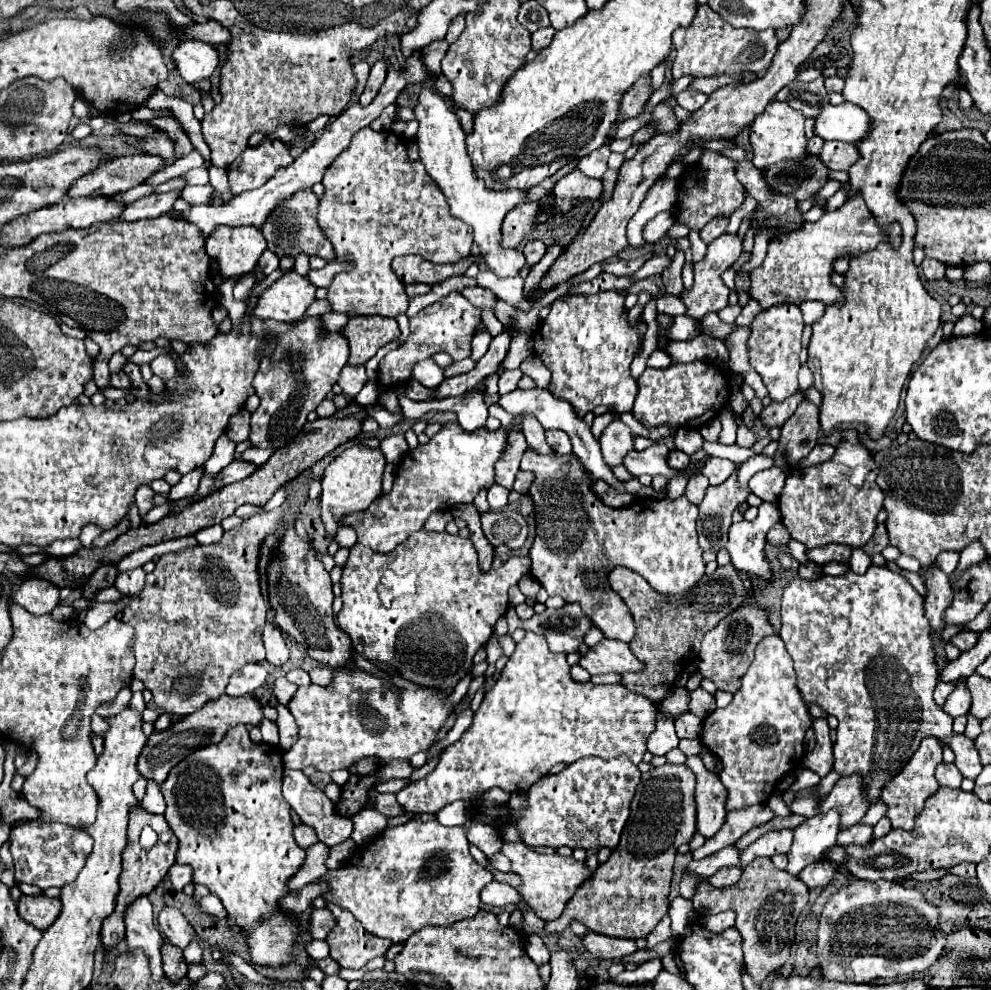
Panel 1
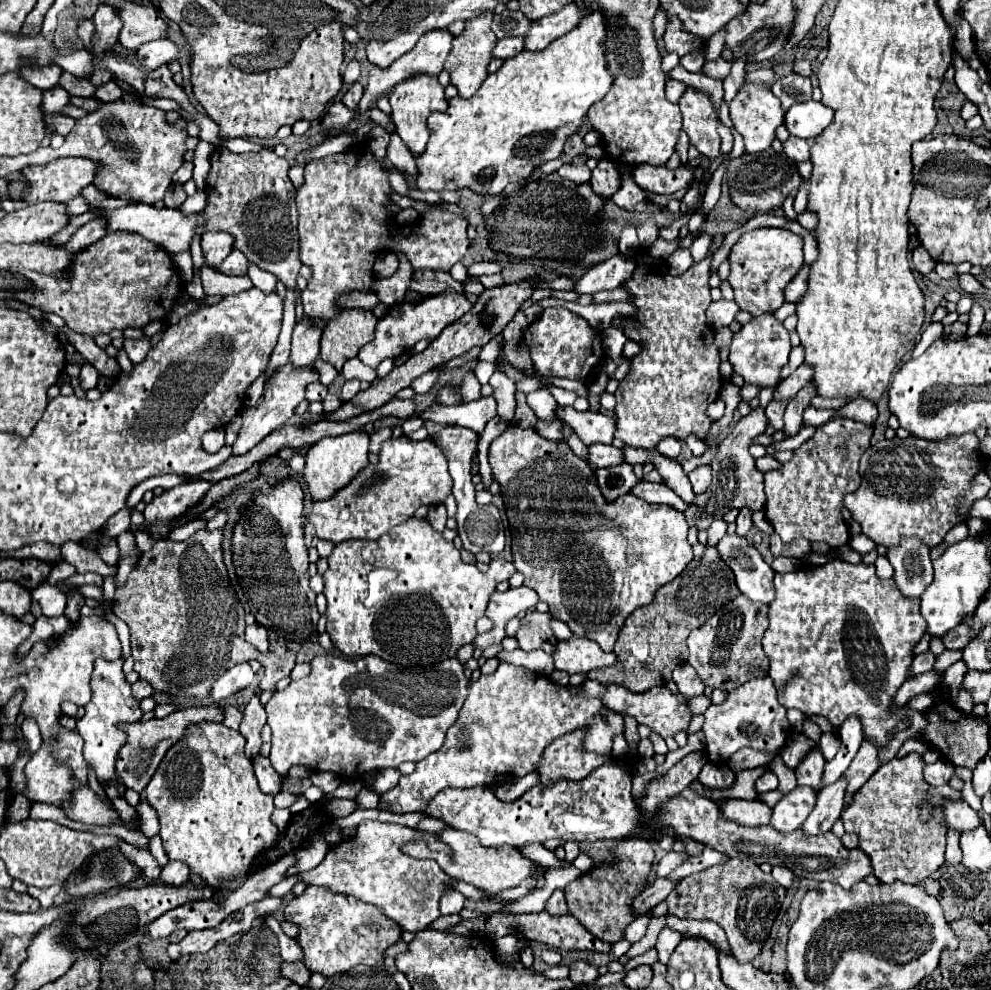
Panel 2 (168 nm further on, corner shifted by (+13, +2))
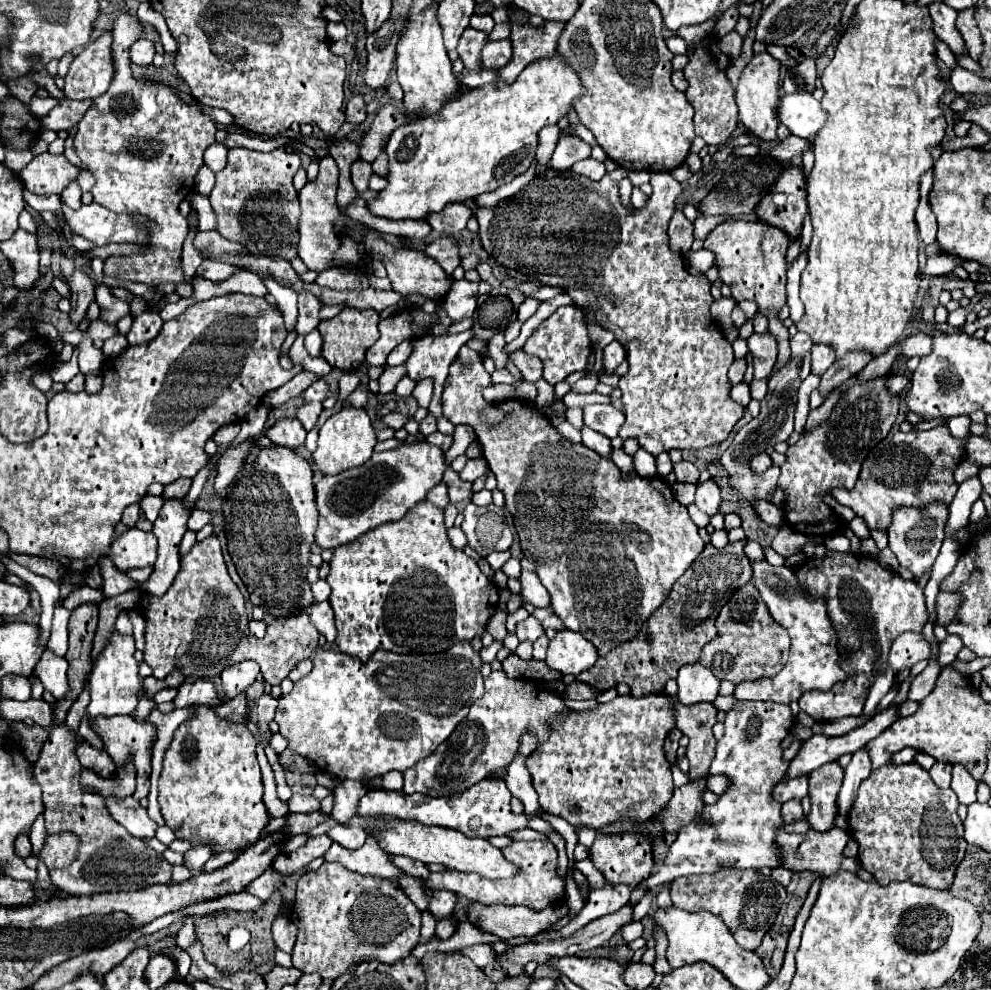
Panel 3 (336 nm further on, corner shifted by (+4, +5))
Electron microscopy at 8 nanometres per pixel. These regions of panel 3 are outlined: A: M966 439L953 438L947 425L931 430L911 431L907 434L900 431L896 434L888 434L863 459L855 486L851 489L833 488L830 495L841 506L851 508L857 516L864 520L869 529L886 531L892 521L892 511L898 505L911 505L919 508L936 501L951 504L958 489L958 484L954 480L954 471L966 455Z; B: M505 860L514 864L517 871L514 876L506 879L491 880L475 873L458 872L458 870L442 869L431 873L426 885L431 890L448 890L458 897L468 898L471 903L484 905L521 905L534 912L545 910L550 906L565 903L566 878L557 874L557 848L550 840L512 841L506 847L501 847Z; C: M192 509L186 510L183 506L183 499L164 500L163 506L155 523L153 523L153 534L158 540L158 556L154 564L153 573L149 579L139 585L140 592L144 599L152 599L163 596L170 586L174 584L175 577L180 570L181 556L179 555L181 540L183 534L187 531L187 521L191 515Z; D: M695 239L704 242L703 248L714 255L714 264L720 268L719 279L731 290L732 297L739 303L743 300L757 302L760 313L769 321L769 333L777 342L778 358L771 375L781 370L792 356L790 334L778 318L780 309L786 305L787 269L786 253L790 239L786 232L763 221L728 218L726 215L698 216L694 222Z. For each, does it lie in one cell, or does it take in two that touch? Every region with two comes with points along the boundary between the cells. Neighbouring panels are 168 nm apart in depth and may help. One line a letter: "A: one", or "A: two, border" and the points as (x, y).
A: one
B: one
C: one
D: two, border (729, 218), (718, 225), (703, 241)

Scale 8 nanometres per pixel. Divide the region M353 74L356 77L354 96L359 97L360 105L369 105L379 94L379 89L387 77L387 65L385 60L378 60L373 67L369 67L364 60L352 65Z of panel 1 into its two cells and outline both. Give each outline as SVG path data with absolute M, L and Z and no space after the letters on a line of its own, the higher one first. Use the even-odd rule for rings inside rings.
M378 60L373 67L370 67L369 77L367 78L365 89L359 96L358 103L360 105L369 105L375 99L375 96L379 94L379 89L387 77L387 65L385 60Z
M364 60L352 65L353 74L356 77L356 87L354 88L354 96L359 97L365 89L367 78L369 77L370 67Z

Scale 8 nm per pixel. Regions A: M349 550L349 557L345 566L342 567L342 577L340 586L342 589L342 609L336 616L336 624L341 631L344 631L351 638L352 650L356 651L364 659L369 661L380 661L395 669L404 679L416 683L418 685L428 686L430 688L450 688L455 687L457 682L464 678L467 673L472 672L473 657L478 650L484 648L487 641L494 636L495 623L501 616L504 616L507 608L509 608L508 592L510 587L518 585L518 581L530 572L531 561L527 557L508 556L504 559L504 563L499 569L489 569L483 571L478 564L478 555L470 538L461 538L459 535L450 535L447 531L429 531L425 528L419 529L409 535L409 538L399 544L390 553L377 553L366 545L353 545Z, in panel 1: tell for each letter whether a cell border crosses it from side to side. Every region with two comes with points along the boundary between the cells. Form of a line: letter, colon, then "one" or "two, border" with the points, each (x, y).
A: one

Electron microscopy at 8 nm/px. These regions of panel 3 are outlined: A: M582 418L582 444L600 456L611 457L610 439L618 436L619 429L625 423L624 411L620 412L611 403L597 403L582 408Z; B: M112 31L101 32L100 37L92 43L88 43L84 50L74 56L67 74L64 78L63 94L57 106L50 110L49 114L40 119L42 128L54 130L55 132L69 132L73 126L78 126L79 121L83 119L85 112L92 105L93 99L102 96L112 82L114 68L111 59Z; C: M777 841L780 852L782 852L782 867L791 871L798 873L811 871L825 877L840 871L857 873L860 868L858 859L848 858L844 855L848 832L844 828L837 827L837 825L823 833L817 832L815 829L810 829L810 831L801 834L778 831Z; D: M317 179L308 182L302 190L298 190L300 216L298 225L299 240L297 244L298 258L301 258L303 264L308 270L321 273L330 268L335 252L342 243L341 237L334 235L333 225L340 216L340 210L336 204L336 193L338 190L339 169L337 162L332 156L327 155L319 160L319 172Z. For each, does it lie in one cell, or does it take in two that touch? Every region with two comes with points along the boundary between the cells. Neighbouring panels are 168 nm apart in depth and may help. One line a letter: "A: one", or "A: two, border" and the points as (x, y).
A: two, border (584, 426), (587, 425), (609, 439)
B: two, border (65, 98), (79, 99), (92, 100)
C: one
D: one

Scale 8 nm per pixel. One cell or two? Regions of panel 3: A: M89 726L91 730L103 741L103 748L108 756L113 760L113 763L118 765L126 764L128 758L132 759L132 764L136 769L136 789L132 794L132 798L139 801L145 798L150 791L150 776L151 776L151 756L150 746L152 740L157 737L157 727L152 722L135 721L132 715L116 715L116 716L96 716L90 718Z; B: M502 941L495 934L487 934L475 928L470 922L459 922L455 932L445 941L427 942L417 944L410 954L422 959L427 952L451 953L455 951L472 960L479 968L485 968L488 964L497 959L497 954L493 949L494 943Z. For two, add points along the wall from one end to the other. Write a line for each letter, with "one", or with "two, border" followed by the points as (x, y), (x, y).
A: one
B: two, border (493, 944), (491, 942), (481, 942), (465, 946), (458, 951)

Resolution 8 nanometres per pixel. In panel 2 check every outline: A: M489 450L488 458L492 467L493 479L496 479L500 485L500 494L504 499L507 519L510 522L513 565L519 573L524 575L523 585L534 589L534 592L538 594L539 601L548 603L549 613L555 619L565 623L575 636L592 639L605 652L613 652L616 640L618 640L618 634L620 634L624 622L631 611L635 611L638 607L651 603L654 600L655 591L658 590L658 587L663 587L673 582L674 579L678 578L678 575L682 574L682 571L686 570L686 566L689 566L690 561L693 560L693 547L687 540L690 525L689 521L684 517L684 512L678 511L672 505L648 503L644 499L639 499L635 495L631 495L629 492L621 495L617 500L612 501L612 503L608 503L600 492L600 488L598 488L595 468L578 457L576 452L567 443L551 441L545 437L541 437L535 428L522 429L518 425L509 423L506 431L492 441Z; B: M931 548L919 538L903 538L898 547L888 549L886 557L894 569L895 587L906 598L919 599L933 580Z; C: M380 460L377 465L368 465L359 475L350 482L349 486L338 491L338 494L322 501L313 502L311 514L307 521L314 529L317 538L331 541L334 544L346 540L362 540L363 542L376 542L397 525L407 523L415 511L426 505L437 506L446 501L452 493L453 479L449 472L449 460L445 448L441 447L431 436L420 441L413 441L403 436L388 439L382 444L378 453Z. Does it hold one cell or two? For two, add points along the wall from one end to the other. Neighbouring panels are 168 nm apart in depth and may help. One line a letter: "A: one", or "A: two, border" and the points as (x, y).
A: one
B: one
C: one

